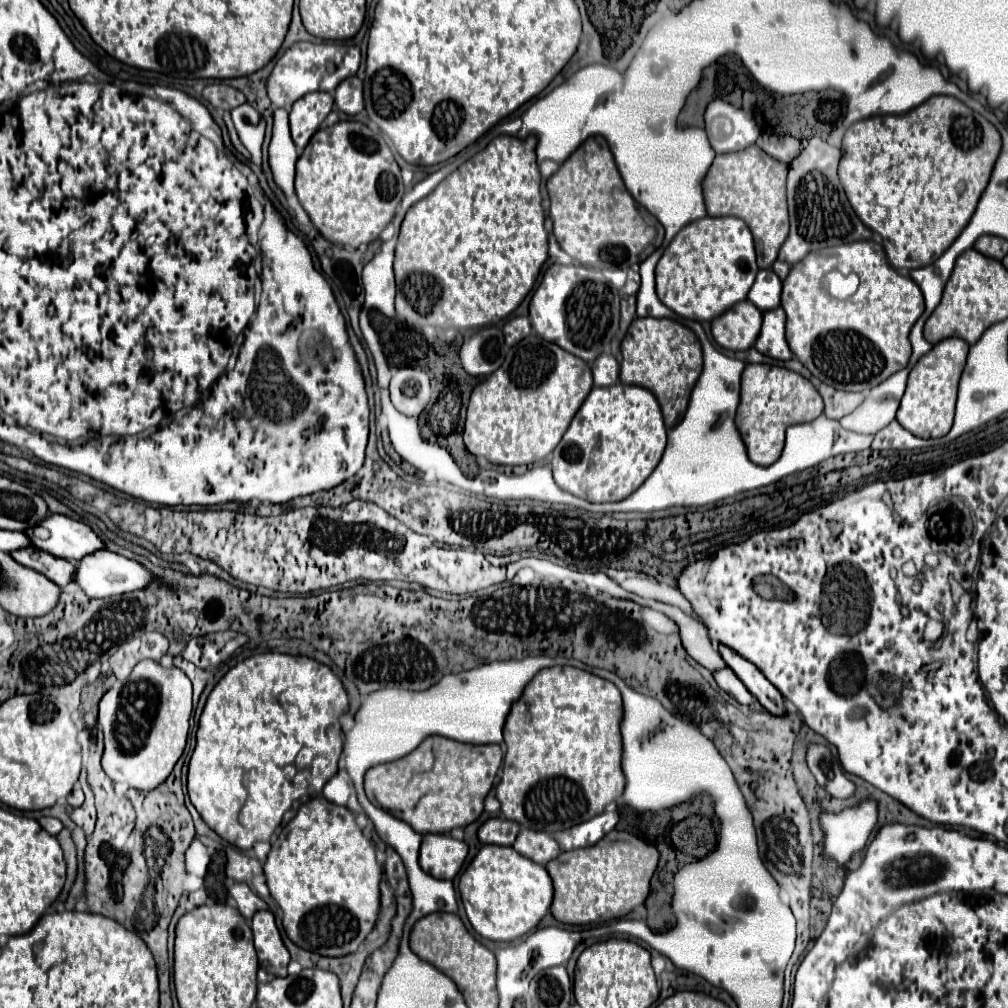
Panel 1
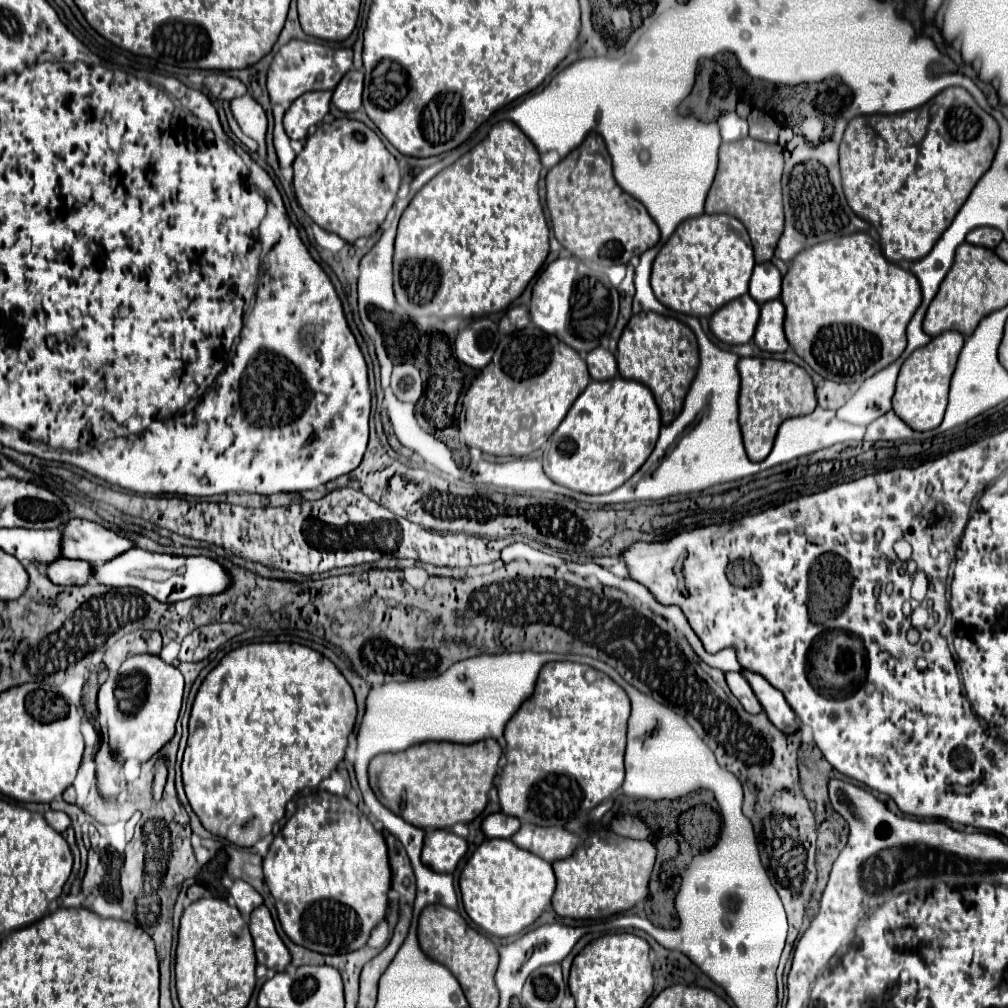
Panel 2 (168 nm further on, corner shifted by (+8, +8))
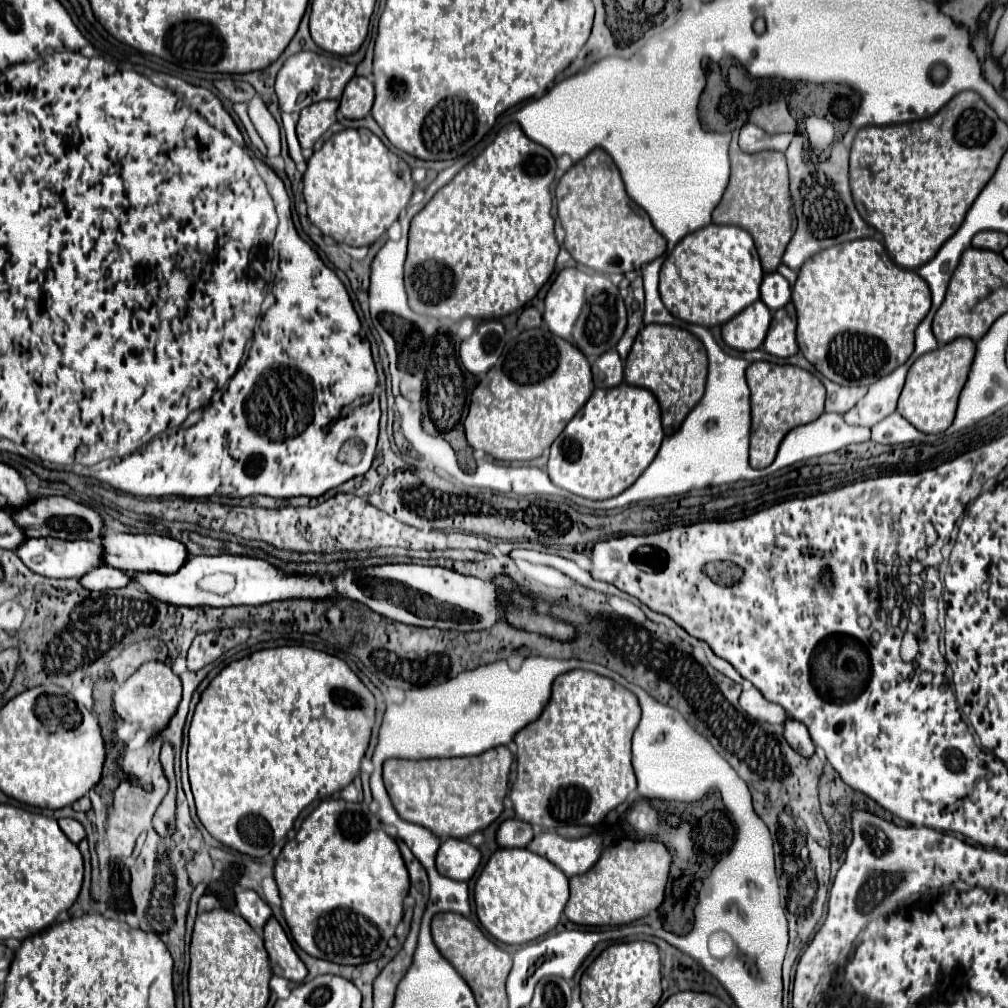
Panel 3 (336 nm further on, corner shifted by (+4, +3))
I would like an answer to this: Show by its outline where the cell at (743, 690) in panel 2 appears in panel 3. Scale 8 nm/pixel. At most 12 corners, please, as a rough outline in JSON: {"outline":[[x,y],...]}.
{"outline":[[754,685],[742,691],[740,707],[754,719],[782,725],[788,713],[766,701]]}

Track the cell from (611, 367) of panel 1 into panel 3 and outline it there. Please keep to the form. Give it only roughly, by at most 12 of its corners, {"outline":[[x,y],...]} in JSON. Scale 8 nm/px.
{"outline":[[616,351],[592,363],[596,387],[616,387],[624,381]]}

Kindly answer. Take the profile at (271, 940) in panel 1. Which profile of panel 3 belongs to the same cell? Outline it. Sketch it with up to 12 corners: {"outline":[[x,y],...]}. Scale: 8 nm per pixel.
{"outline":[[274,917],[264,927],[264,947],[274,975],[294,983],[308,971]]}

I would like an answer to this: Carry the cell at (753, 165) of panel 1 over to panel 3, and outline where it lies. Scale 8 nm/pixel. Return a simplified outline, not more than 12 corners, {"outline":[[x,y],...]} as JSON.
{"outline":[[730,145],[730,183],[712,213],[776,271],[792,237],[786,157]]}

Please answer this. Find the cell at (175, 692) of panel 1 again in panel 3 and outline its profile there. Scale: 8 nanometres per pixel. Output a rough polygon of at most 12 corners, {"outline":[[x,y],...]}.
{"outline":[[148,661],[114,691],[114,713],[158,737],[182,701],[180,677]]}

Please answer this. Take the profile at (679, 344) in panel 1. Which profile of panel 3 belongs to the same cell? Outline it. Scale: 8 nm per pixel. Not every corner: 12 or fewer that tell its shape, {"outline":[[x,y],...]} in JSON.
{"outline":[[646,325],[624,381],[654,393],[666,435],[704,395],[706,349],[690,331]]}

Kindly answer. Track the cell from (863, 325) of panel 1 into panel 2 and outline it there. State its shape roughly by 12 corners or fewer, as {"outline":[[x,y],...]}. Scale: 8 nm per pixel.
{"outline":[[856,232],[802,250],[784,330],[826,380],[904,352],[912,272]]}

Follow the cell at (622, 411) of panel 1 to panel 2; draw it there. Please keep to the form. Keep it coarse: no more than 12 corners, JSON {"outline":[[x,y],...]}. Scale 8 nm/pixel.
{"outline":[[590,382],[548,438],[544,472],[620,488],[660,432],[652,392]]}

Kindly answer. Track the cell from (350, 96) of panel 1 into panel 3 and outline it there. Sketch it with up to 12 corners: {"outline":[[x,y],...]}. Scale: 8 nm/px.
{"outline":[[352,77],[340,99],[346,119],[362,119],[374,101],[372,81]]}

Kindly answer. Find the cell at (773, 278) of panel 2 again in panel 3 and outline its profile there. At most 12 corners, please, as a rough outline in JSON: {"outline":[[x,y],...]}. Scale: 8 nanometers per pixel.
{"outline":[[766,273],[760,299],[770,311],[790,301],[790,285],[780,273]]}

